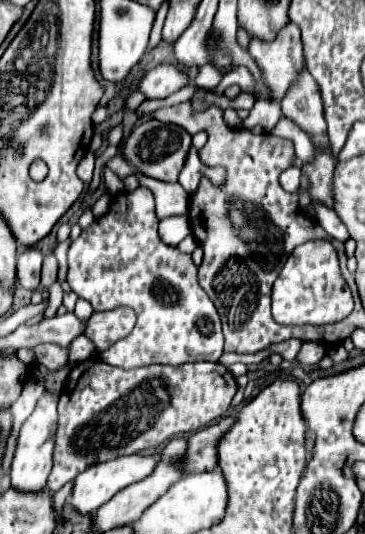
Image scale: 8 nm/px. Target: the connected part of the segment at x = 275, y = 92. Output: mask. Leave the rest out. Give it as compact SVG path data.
M289 22L271 42L259 42L257 38L251 38L249 54L259 64L271 98L283 98L297 72L305 66L299 26Z

